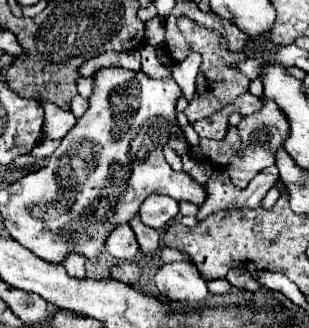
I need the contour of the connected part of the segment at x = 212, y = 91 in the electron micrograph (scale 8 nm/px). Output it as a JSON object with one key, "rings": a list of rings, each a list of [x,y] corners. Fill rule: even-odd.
{"rings":[[[179,18],[179,28],[181,28],[183,36],[187,38],[191,50],[195,50],[203,56],[203,64],[201,64],[199,76],[197,76],[197,92],[195,92],[195,98],[189,102],[189,108],[185,110],[189,122],[197,122],[199,118],[207,118],[213,112],[227,106],[229,102],[233,102],[239,94],[243,94],[243,90],[247,92],[249,78],[239,74],[237,70],[229,68],[229,64],[245,60],[245,54],[243,52],[229,52],[225,48],[223,38],[219,38],[221,34],[217,34],[215,30],[205,30],[205,26],[197,26],[195,22],[191,22],[187,18]]]}

